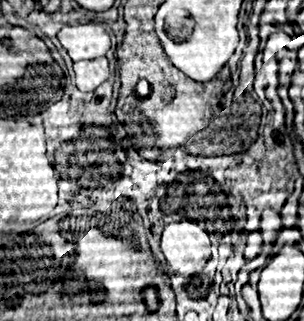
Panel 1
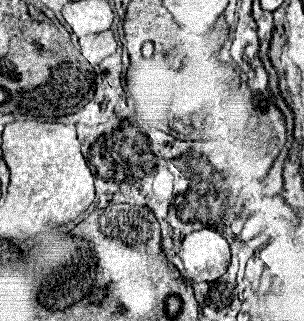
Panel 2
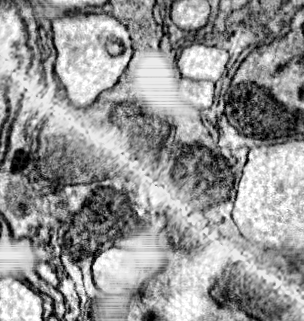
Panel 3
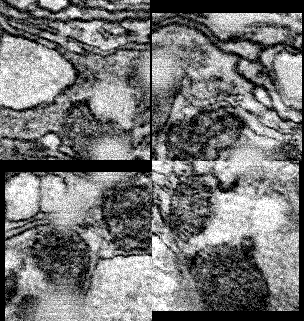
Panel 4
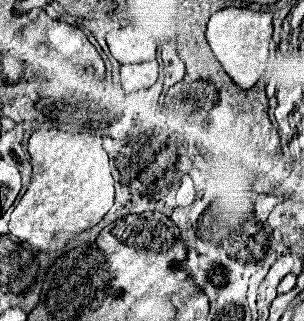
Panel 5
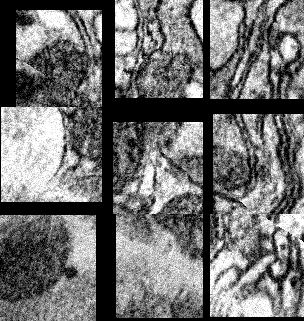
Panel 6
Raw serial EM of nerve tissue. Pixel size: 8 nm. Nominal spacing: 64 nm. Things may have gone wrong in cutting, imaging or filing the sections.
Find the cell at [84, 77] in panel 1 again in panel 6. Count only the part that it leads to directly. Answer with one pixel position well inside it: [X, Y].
[121, 44]

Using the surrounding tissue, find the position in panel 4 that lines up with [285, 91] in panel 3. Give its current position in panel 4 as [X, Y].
[34, 285]

